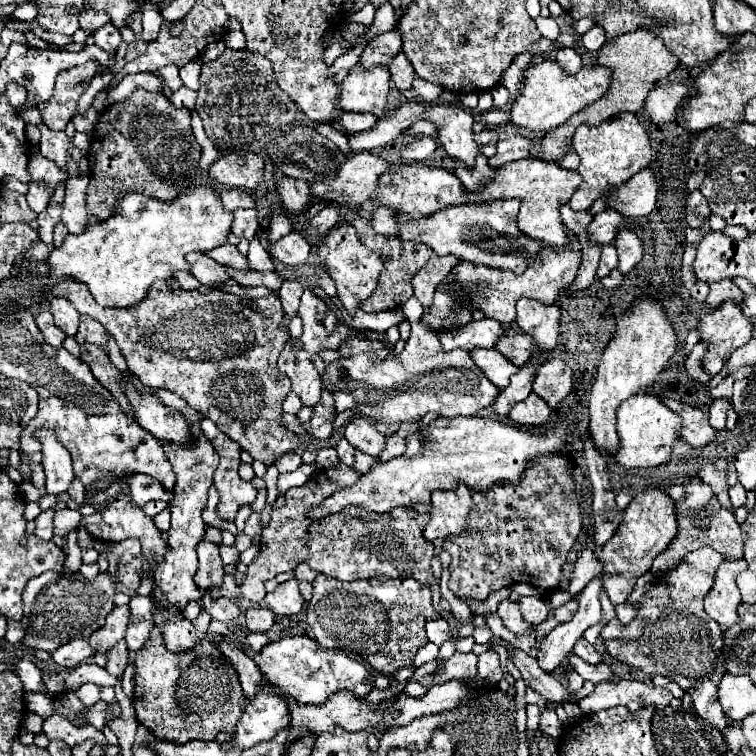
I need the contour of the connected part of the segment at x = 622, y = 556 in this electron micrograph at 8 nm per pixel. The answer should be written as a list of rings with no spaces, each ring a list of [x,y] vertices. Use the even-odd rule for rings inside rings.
[[[646,488],[636,494],[628,508],[624,510],[624,518],[614,532],[614,536],[604,544],[598,552],[602,560],[602,586],[614,604],[624,604],[632,594],[636,578],[650,570],[654,558],[668,548],[672,538],[676,536],[676,512],[672,498],[658,488]]]

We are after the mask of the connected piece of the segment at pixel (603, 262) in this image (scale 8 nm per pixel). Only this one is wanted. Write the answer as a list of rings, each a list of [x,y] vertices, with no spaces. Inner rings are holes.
[[[606,244],[600,248],[600,266],[596,270],[596,276],[602,278],[602,276],[608,276],[610,270],[614,270],[618,264],[618,258],[616,258],[616,248],[612,244]]]

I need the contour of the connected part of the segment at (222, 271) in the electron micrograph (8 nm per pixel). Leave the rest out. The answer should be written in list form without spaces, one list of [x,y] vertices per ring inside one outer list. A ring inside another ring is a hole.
[[[190,252],[190,256],[186,256],[186,262],[190,264],[190,274],[200,280],[204,286],[210,284],[218,284],[222,280],[228,280],[230,276],[226,274],[226,268],[222,264],[218,264],[216,260],[208,258],[202,252]]]

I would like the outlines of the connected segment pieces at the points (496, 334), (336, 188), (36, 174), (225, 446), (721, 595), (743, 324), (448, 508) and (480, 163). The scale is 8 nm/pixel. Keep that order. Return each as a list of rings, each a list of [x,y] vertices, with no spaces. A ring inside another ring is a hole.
[[[482,318],[478,322],[470,322],[456,332],[440,332],[438,340],[442,344],[444,352],[462,348],[462,350],[474,350],[474,348],[492,348],[494,342],[502,336],[502,326],[492,318]]]
[[[356,152],[336,170],[332,178],[310,182],[312,196],[330,200],[342,206],[356,208],[366,200],[372,200],[378,188],[378,176],[386,172],[390,164],[370,152]]]
[[[34,150],[32,156],[30,156],[30,164],[28,164],[28,172],[32,174],[34,182],[30,184],[30,190],[26,194],[26,200],[28,200],[28,206],[34,210],[34,212],[42,212],[46,210],[48,202],[50,202],[50,196],[54,194],[56,186],[62,184],[66,186],[66,180],[68,180],[68,174],[64,168],[60,168],[56,162],[44,158],[40,154],[40,150]]]
[[[206,418],[200,426],[204,436],[212,440],[212,446],[220,454],[220,466],[214,474],[214,486],[220,494],[218,514],[224,520],[234,520],[238,508],[244,504],[252,504],[256,498],[256,488],[238,476],[242,448],[240,444],[234,444],[234,440],[224,436],[224,432],[220,432],[212,420]]]
[[[724,560],[724,562],[718,566],[718,570],[716,570],[712,590],[704,596],[704,610],[706,610],[706,614],[708,614],[712,620],[716,620],[722,630],[726,630],[726,628],[730,628],[730,626],[734,626],[734,624],[740,622],[736,608],[738,608],[738,604],[742,602],[742,598],[740,598],[738,586],[736,586],[736,576],[738,576],[744,568],[746,568],[746,560]]]
[[[726,300],[710,314],[704,314],[698,324],[700,340],[706,340],[706,356],[702,366],[712,372],[712,362],[726,362],[728,356],[752,338],[752,322],[742,314],[740,306]]]
[[[458,484],[454,490],[432,492],[430,520],[424,528],[426,540],[444,538],[450,534],[462,534],[466,530],[466,516],[472,508],[472,496],[466,484]]]
[[[478,152],[478,160],[474,162],[474,168],[466,168],[466,164],[458,164],[458,160],[454,160],[454,170],[456,176],[462,180],[464,188],[470,192],[482,192],[484,184],[488,178],[494,176],[494,168],[486,164],[486,156],[482,152]]]

